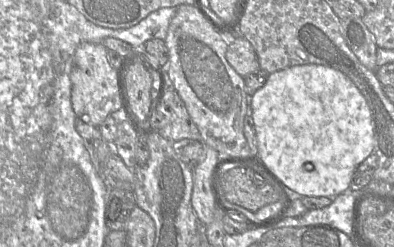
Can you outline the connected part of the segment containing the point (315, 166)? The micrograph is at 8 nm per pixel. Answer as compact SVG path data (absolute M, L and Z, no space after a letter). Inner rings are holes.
M305 64L270 73L265 84L253 96L249 96L249 105L257 138L258 155L256 156L267 166L276 179L301 196L338 196L348 191L351 188L356 168L374 150L374 122L367 101L346 75L333 68L318 64Z

